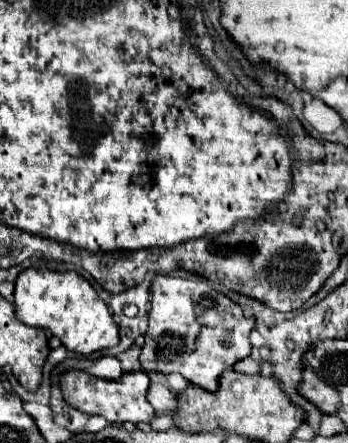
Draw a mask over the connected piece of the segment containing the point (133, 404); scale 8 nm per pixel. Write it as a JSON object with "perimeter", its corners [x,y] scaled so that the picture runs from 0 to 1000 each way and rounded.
{"perimeter":[[[193,837],[175,851],[175,878],[181,878],[181,892],[198,914],[221,919],[227,928],[239,928],[250,937],[296,937],[325,959],[434,955],[434,946],[445,941],[445,923],[422,905],[428,847],[417,837],[359,842],[353,851],[342,851],[330,860],[284,856],[244,837]]]}

